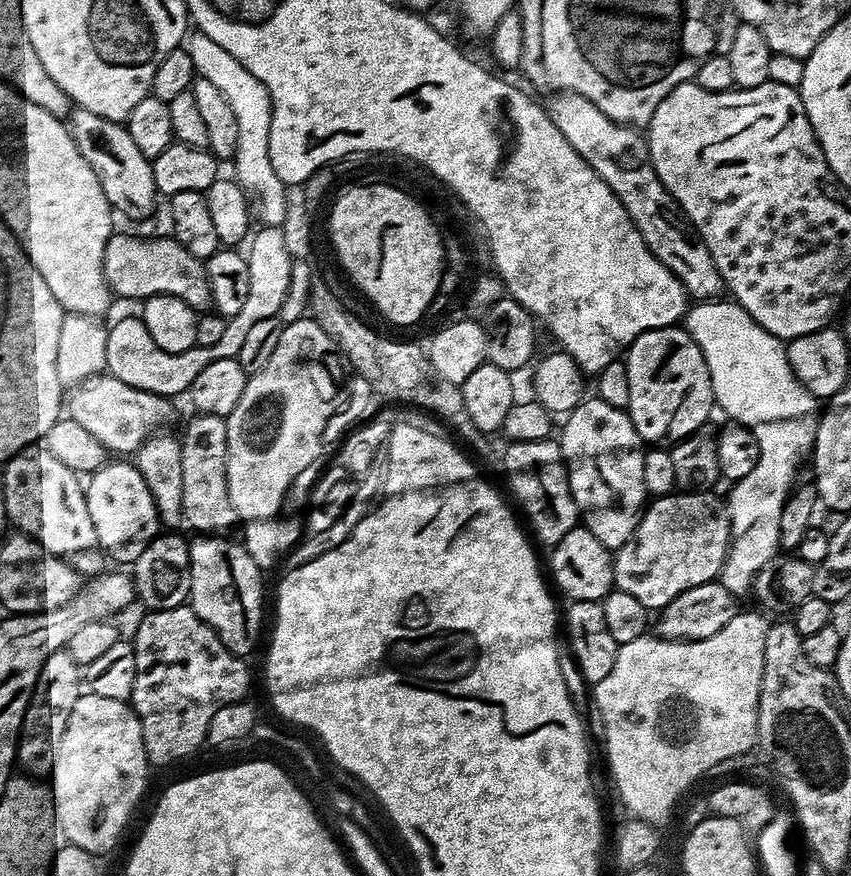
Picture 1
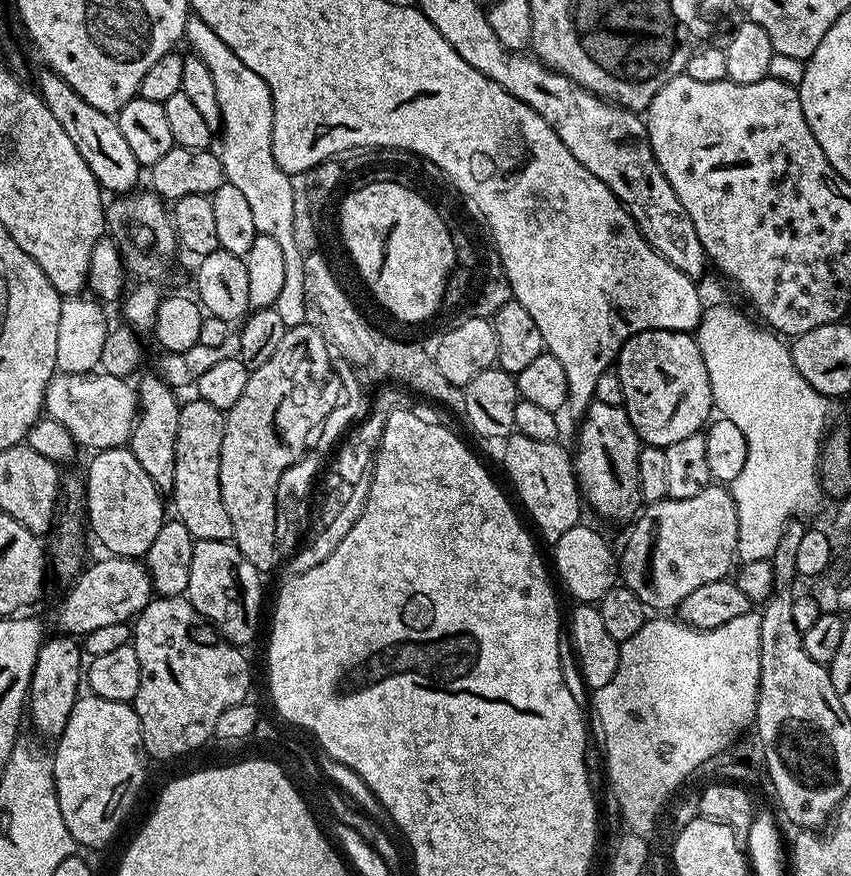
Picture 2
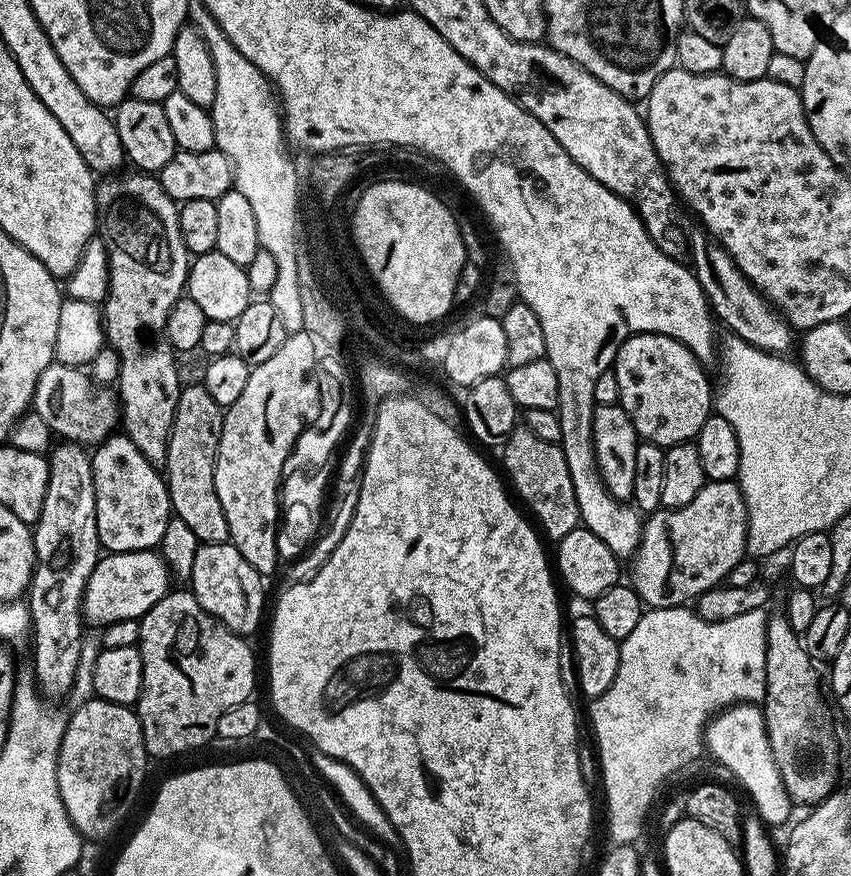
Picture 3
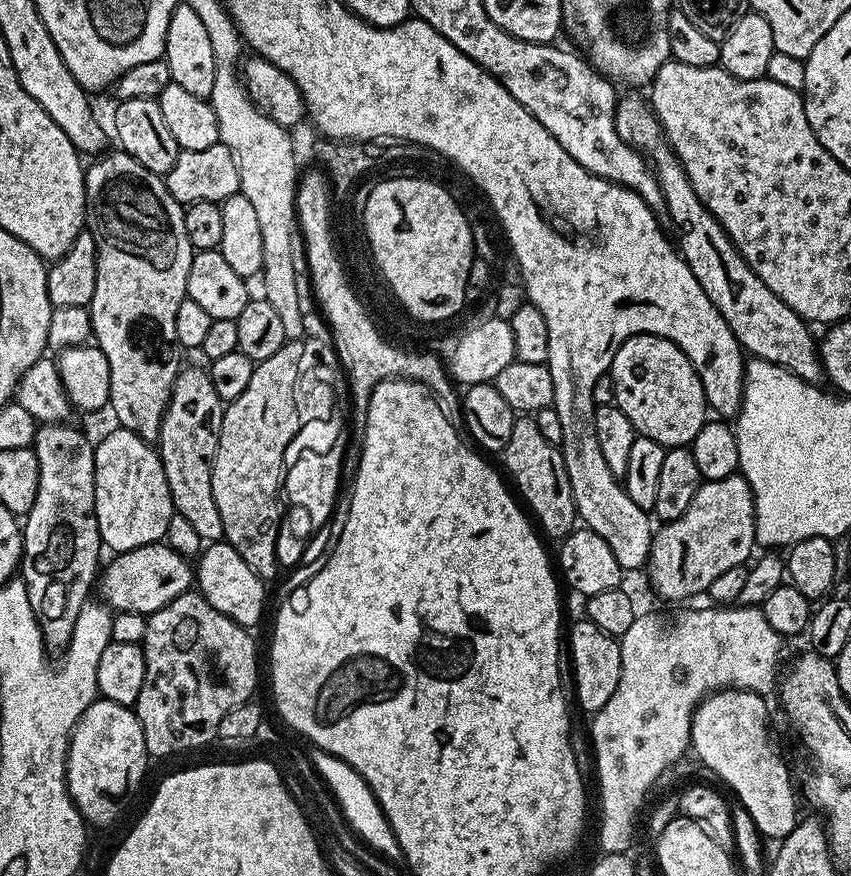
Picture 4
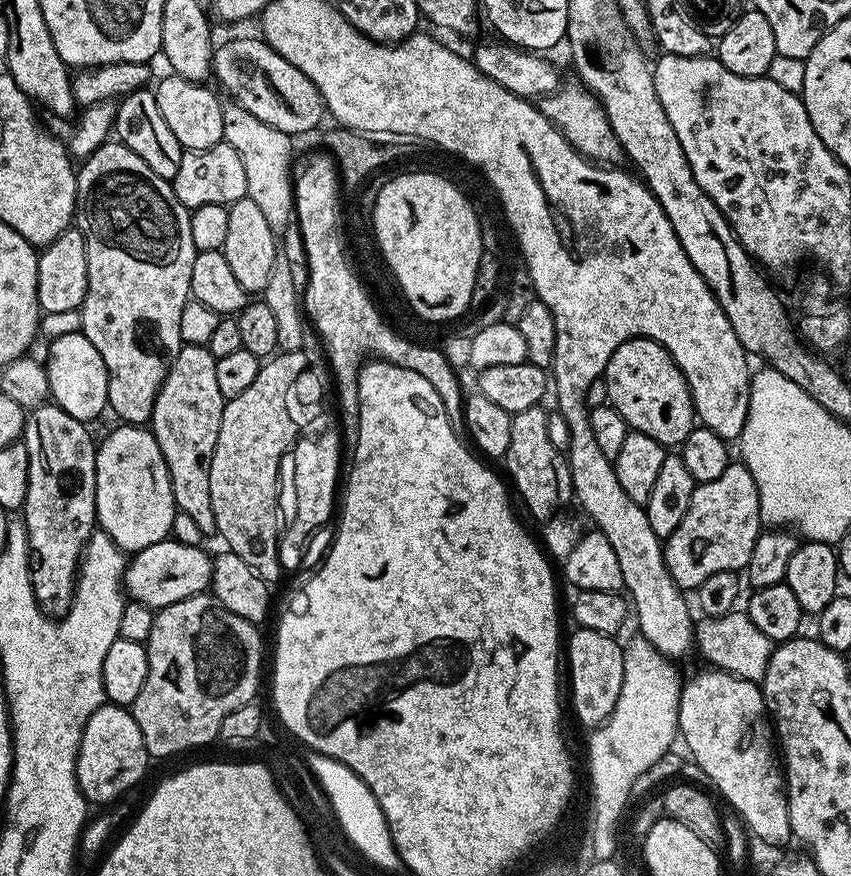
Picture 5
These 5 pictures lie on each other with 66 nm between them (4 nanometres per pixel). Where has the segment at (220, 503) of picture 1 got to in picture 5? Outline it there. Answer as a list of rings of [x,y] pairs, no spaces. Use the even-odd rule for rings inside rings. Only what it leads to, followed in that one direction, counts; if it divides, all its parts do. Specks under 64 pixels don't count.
[[[184,344],[179,354],[171,357],[150,421],[150,430],[162,450],[162,458],[166,458],[166,470],[170,470],[170,486],[174,486],[176,511],[189,515],[197,523],[198,530],[206,534],[216,532],[214,506],[210,502],[210,462],[214,458],[214,446],[218,446],[218,430],[222,430],[222,414],[226,403],[222,390],[218,390],[215,369],[216,360],[205,345]]]

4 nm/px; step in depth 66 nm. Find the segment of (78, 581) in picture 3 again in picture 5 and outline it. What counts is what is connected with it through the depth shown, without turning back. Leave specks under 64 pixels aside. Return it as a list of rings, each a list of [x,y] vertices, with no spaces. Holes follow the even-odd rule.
[[[45,402],[31,409],[27,413],[24,422],[24,434],[22,443],[26,446],[26,454],[30,454],[30,470],[28,471],[28,485],[26,486],[26,498],[24,499],[24,507],[22,509],[22,523],[24,529],[28,531],[28,569],[32,571],[32,589],[34,590],[34,598],[38,602],[38,606],[47,616],[59,618],[66,615],[72,608],[74,602],[74,594],[76,593],[76,581],[81,563],[84,558],[84,546],[88,543],[88,539],[93,532],[97,531],[96,523],[96,450],[97,441],[92,441],[92,436],[88,433],[89,425],[77,418],[72,418],[66,410],[59,407],[53,402]]]

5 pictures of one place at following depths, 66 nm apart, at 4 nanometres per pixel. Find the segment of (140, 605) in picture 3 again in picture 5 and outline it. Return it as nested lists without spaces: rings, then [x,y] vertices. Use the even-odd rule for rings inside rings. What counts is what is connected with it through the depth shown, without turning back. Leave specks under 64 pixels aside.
[[[171,538],[162,542],[154,542],[154,546],[146,546],[146,550],[135,553],[127,561],[123,582],[125,593],[135,603],[144,604],[153,610],[159,610],[174,602],[182,602],[182,598],[196,596],[199,592],[208,592],[212,582],[213,557],[207,556],[202,549],[200,544],[183,544]]]

